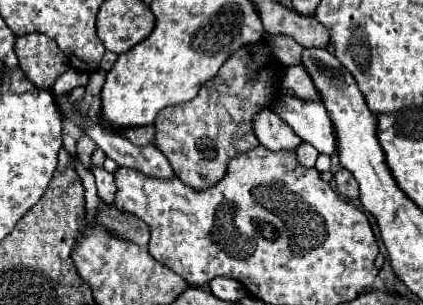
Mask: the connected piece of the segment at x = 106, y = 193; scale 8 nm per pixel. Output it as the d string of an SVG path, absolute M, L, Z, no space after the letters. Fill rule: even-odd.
M103 167L99 169L91 169L91 173L95 175L95 181L97 181L97 191L99 191L99 197L105 205L111 205L113 199L115 199L115 183L113 183L113 175L107 173Z

